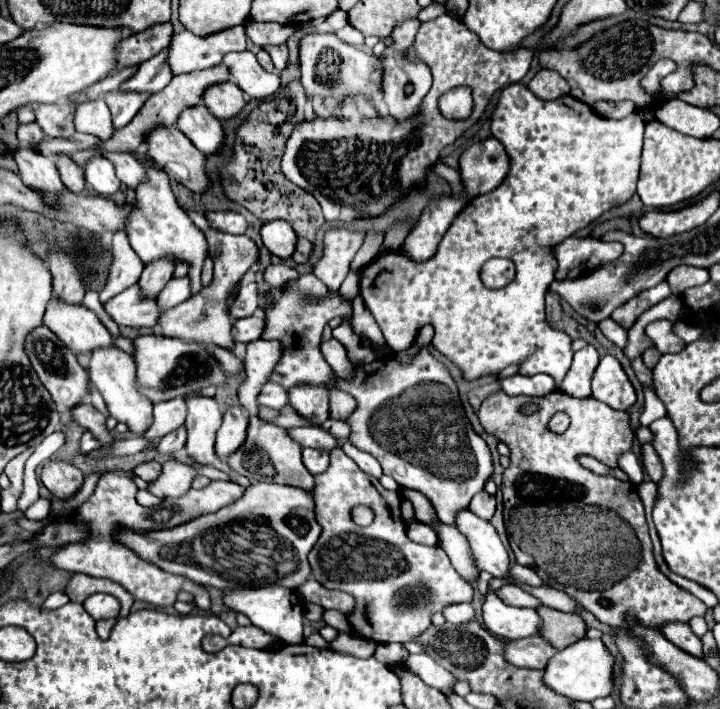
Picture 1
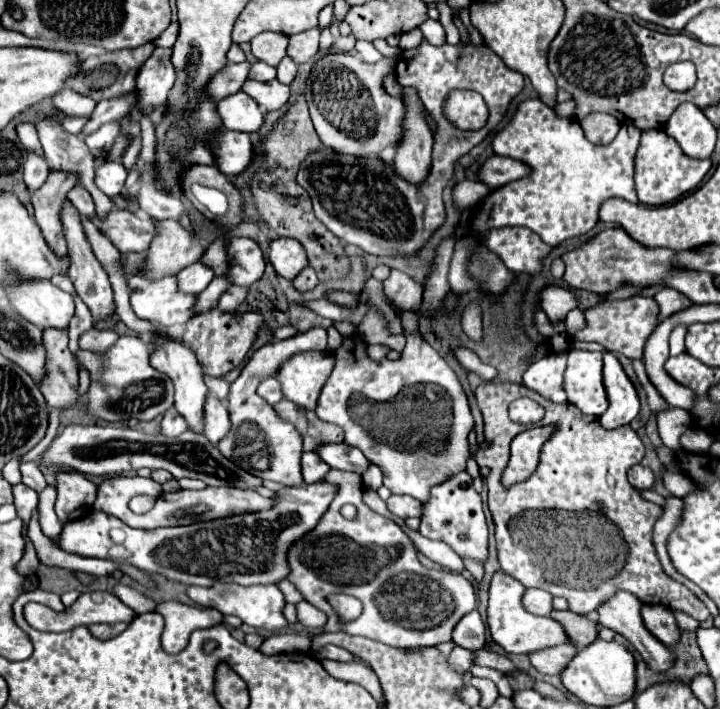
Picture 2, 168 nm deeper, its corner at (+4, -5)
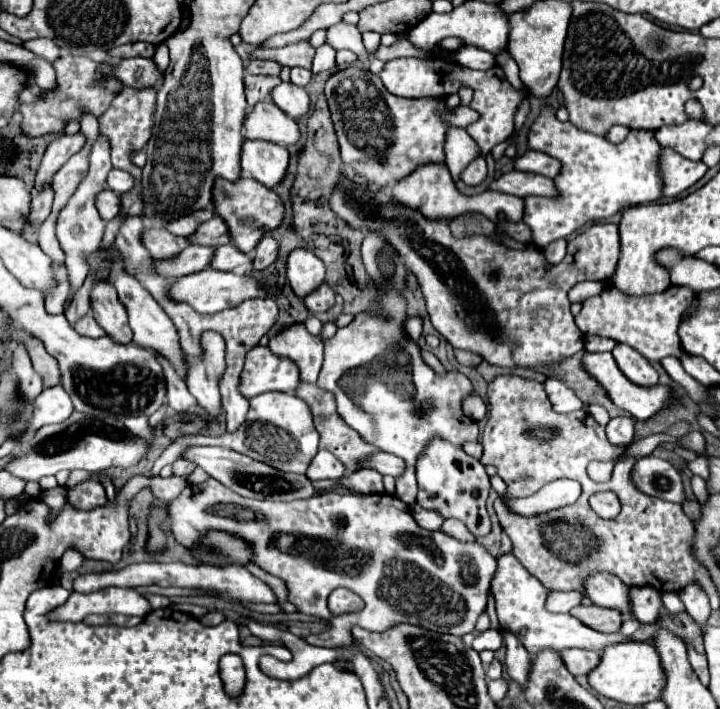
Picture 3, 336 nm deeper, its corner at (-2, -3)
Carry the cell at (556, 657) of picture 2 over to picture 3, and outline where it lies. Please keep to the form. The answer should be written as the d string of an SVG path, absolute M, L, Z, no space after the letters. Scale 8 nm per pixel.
M566 649L566 651L560 651L560 655L574 677L588 675L600 663L600 655L586 649Z

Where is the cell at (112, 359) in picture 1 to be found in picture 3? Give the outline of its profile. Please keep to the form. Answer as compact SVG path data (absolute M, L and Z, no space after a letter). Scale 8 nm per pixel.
M86 315L86 317L78 319L78 321L74 323L74 329L76 329L80 335L84 335L84 337L102 337L102 335L106 335L104 329L94 321L92 315Z

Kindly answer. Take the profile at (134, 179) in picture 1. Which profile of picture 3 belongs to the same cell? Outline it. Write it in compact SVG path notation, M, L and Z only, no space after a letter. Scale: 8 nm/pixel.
M210 209L206 211L196 211L196 215L184 215L182 219L174 219L174 223L166 223L166 229L174 235L182 235L182 237L190 237L196 233L196 229L200 227L200 223L204 223L206 219L210 219L214 213Z

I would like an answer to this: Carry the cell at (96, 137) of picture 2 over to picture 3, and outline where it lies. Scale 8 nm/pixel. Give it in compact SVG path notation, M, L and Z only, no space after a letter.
M98 137L96 143L92 145L92 153L90 153L90 171L86 175L86 179L78 185L78 191L70 197L70 201L62 207L62 211L58 213L58 221L56 221L56 239L66 255L66 267L68 267L68 281L72 291L78 291L78 287L82 287L84 279L86 279L86 271L88 269L88 255L94 253L98 249L98 243L102 241L102 231L104 231L104 219L100 217L98 209L96 209L96 195L100 191L106 189L106 175L112 169L110 163L110 155L108 155L110 147L106 143L106 137Z

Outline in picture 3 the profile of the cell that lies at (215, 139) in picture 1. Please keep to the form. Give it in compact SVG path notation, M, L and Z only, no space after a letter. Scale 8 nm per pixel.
M244 141L242 147L242 171L250 173L266 187L276 187L286 177L290 165L290 153L286 147L266 141Z

